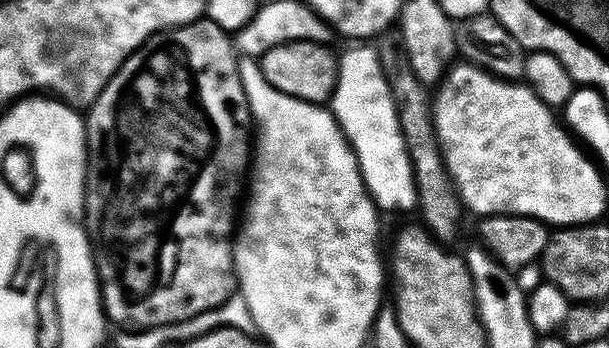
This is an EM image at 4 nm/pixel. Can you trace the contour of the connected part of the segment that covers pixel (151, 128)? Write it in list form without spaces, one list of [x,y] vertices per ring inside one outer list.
[[[198,19],[190,21],[187,25],[178,25],[171,29],[162,29],[161,32],[153,34],[146,39],[131,56],[126,57],[124,63],[115,71],[115,75],[103,87],[103,91],[93,100],[93,104],[88,106],[87,117],[87,184],[85,186],[85,216],[83,224],[85,232],[89,234],[89,247],[93,251],[93,265],[97,268],[97,283],[101,286],[101,303],[105,311],[105,316],[110,322],[122,325],[125,329],[157,329],[160,325],[173,325],[176,321],[189,321],[192,317],[197,317],[200,313],[209,313],[212,309],[217,309],[229,296],[233,289],[238,288],[237,274],[235,272],[235,221],[233,216],[237,213],[237,196],[242,196],[243,186],[247,181],[247,174],[251,169],[251,118],[249,116],[249,104],[247,95],[243,91],[241,76],[237,70],[238,54],[235,52],[235,45],[227,38],[226,30],[208,19]]]

